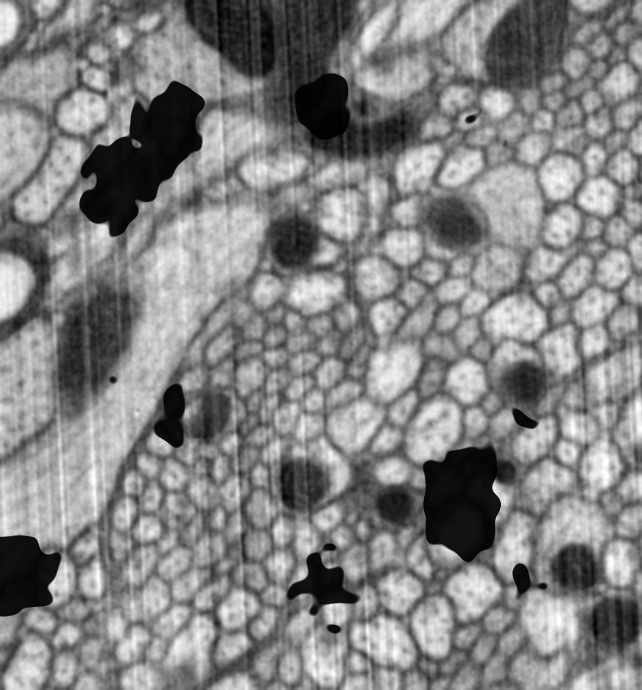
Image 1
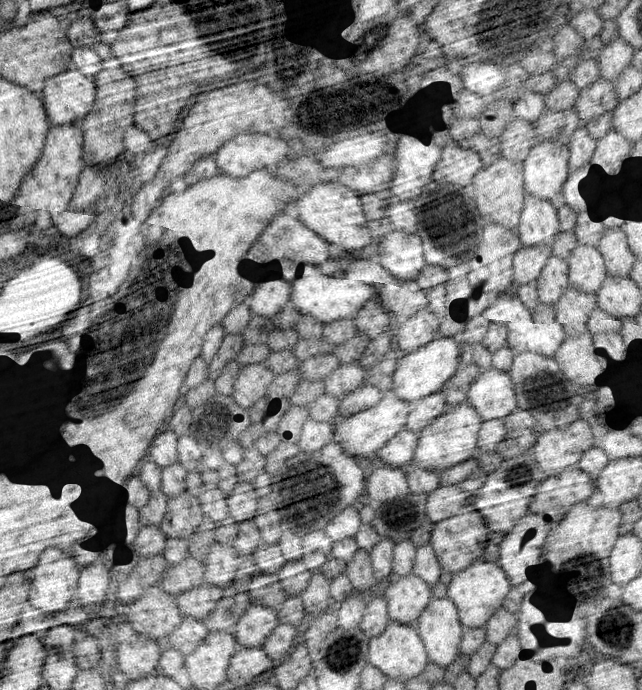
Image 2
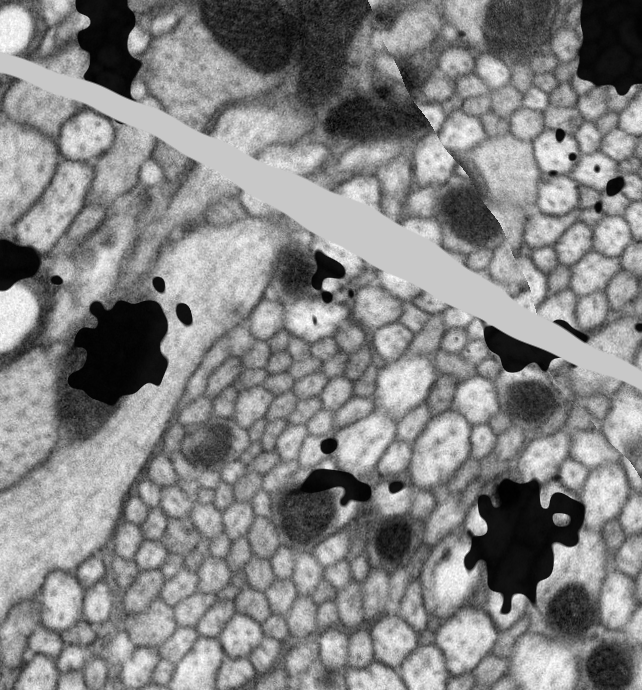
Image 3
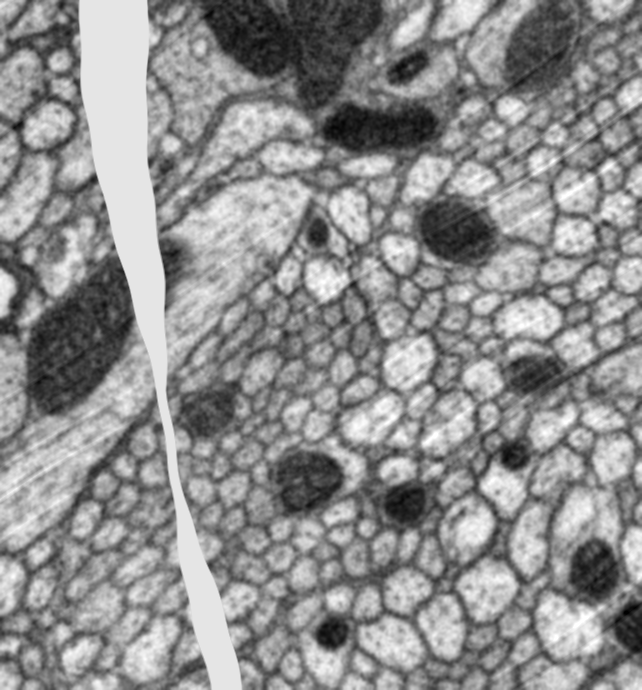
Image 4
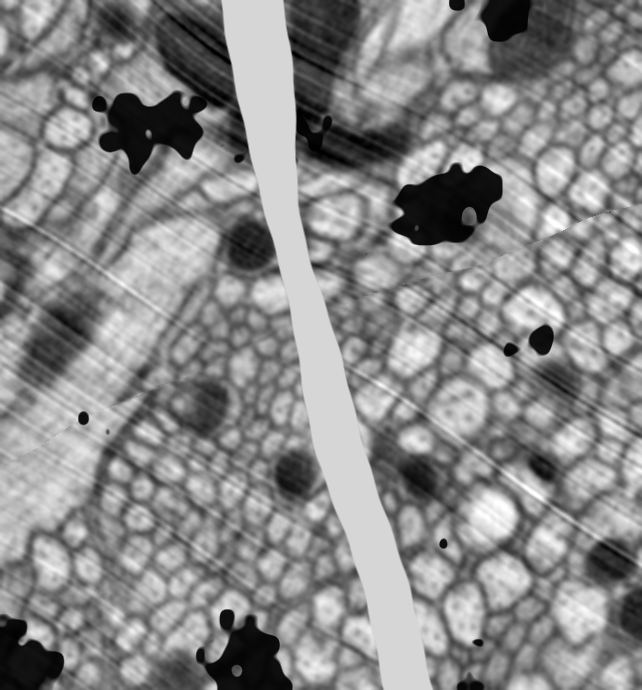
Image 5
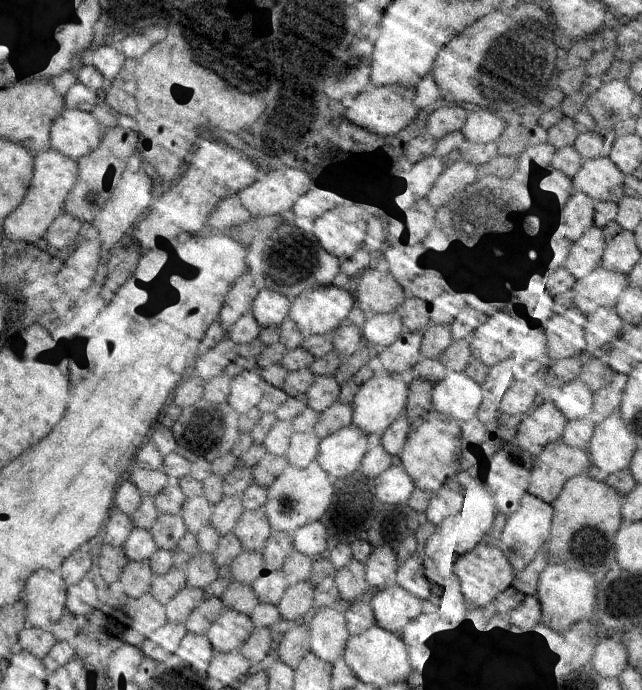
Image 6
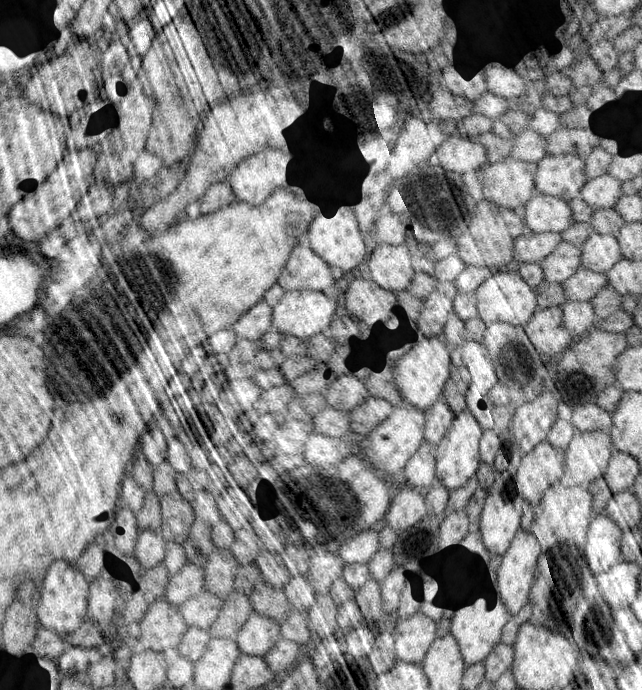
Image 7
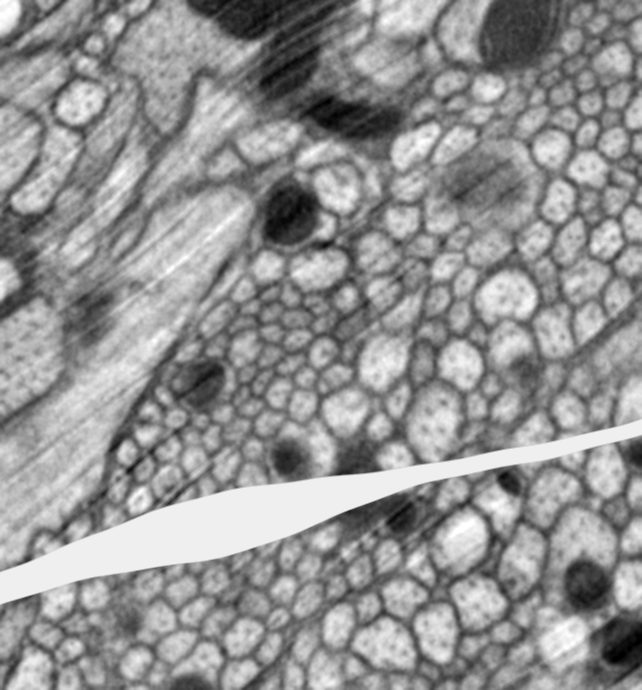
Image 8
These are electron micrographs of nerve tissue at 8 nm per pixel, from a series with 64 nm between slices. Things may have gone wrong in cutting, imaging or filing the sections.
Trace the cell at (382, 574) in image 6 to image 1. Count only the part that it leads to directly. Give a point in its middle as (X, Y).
(380, 548)

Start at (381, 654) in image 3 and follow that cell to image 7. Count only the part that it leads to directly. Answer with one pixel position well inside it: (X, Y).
(413, 638)

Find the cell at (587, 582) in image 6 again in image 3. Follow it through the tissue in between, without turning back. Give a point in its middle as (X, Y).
(544, 671)

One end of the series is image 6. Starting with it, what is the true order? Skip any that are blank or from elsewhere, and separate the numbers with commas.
6, 8, 5, 1, 3, 4, 2, 7

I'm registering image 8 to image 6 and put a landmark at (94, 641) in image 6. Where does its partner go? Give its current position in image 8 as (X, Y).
(105, 638)

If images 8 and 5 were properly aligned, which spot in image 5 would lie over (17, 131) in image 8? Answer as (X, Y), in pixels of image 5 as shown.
(6, 152)

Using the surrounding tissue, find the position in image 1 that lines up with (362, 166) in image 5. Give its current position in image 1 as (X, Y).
(362, 161)

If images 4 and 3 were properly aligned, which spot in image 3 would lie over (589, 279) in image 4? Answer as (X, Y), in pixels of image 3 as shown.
(571, 240)

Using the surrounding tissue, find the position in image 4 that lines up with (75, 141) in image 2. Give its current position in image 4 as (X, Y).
(49, 163)

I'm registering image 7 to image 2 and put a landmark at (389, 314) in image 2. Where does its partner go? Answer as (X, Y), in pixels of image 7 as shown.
(361, 324)

